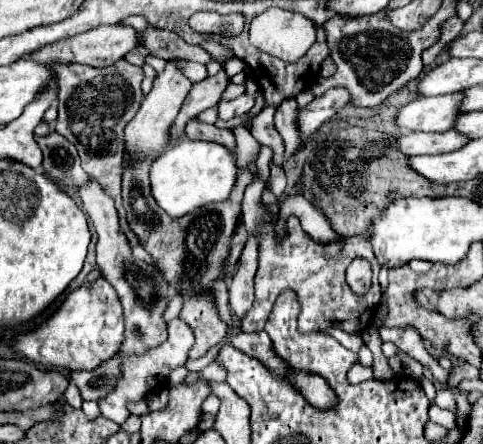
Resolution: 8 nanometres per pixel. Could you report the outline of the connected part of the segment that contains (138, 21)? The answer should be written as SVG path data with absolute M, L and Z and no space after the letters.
M131 16L123 24L133 26L139 36L139 42L149 50L149 54L159 56L163 60L185 58L185 60L193 60L199 64L209 64L211 60L215 60L201 46L191 46L187 42L181 42L181 38L177 34L173 34L171 30L159 30L153 26L149 28L149 24L143 16Z

